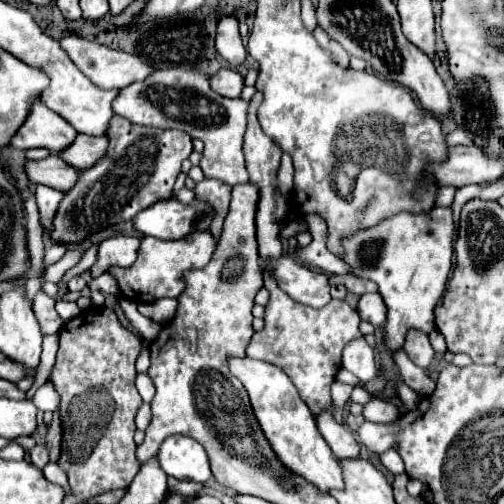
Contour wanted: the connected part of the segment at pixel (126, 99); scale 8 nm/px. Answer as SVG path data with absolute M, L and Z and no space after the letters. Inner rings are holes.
M159 70L153 72L149 78L141 82L133 82L125 88L119 90L119 96L113 100L113 112L131 124L139 126L153 126L153 128L181 128L187 132L191 138L199 138L205 142L203 150L203 160L201 160L201 170L209 178L219 178L221 182L227 182L229 186L243 184L247 182L249 174L245 170L245 160L243 160L243 134L245 134L245 124L247 124L247 102L243 100L229 100L219 94L215 94L209 88L209 78L205 74L199 74L191 70L191 74L171 74L171 70Z

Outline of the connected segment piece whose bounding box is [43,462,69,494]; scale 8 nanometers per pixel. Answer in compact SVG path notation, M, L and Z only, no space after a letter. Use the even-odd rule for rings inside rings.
M49 462L49 464L47 464L45 468L43 468L43 474L45 474L45 478L47 478L49 482L63 486L63 488L67 490L67 494L69 494L69 486L67 486L67 476L65 476L63 468L61 468L61 466L57 464L57 462Z

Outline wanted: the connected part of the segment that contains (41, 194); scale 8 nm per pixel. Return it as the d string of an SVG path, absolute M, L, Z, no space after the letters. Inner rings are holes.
M37 186L35 190L35 198L37 198L37 204L39 204L39 212L41 212L41 224L43 228L49 228L51 226L51 218L55 216L55 210L57 210L57 204L59 204L59 198L63 194L55 188L49 188L49 186Z

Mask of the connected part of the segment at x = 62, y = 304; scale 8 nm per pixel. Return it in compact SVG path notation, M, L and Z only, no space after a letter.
M59 300L59 304L57 304L57 312L59 312L59 316L63 318L63 322L69 322L69 320L73 320L73 318L79 314L79 306L77 306L75 302Z

